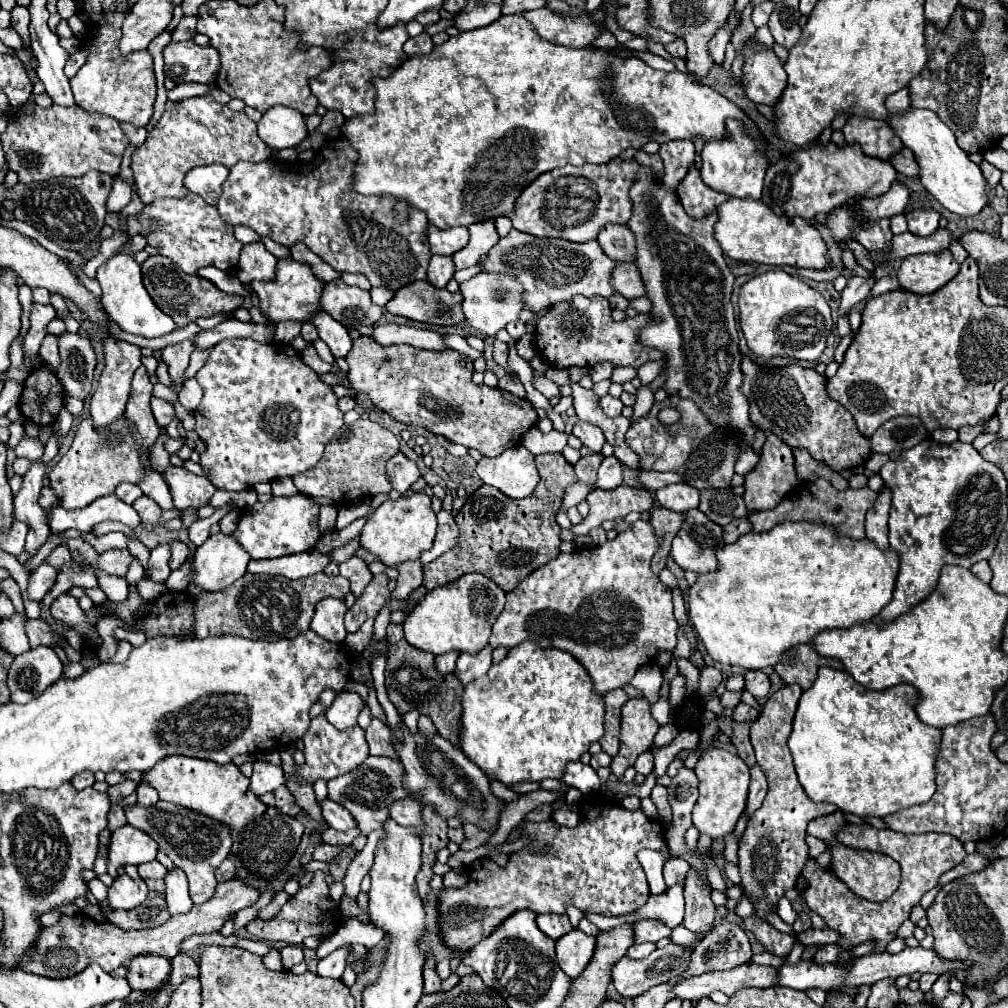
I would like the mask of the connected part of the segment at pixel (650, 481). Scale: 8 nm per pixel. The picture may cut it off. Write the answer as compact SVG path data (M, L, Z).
M640 470L638 472L638 482L644 488L658 490L658 488L664 488L668 484L678 484L678 482L684 482L684 480L676 472L646 472L646 470Z

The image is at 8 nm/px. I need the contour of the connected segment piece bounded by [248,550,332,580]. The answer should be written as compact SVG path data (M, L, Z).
M318 550L304 552L302 556L284 556L278 560L250 560L248 572L250 574L280 574L290 580L306 578L312 574L322 572L330 564L330 554L322 554Z

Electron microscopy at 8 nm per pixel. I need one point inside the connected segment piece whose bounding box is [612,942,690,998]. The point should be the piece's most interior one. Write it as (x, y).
(630, 977)

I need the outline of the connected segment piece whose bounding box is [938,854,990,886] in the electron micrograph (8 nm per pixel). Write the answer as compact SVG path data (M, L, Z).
M970 854L970 856L966 856L958 866L954 866L954 868L948 870L948 872L944 872L944 874L940 876L938 886L944 886L944 884L948 884L948 882L952 882L952 880L956 880L956 878L960 878L960 876L978 872L980 868L986 868L988 862L990 862L990 860L988 860L988 858L982 858L980 854Z

